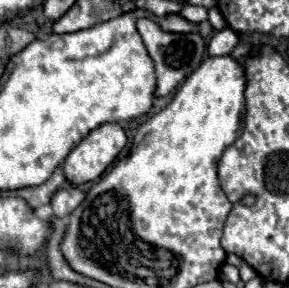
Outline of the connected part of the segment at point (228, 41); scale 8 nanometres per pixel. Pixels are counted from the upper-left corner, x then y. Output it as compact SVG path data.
M228 25L220 31L216 31L216 35L212 37L210 41L210 47L208 47L208 55L216 57L216 55L230 55L232 49L238 45L240 37L236 31L232 31Z

